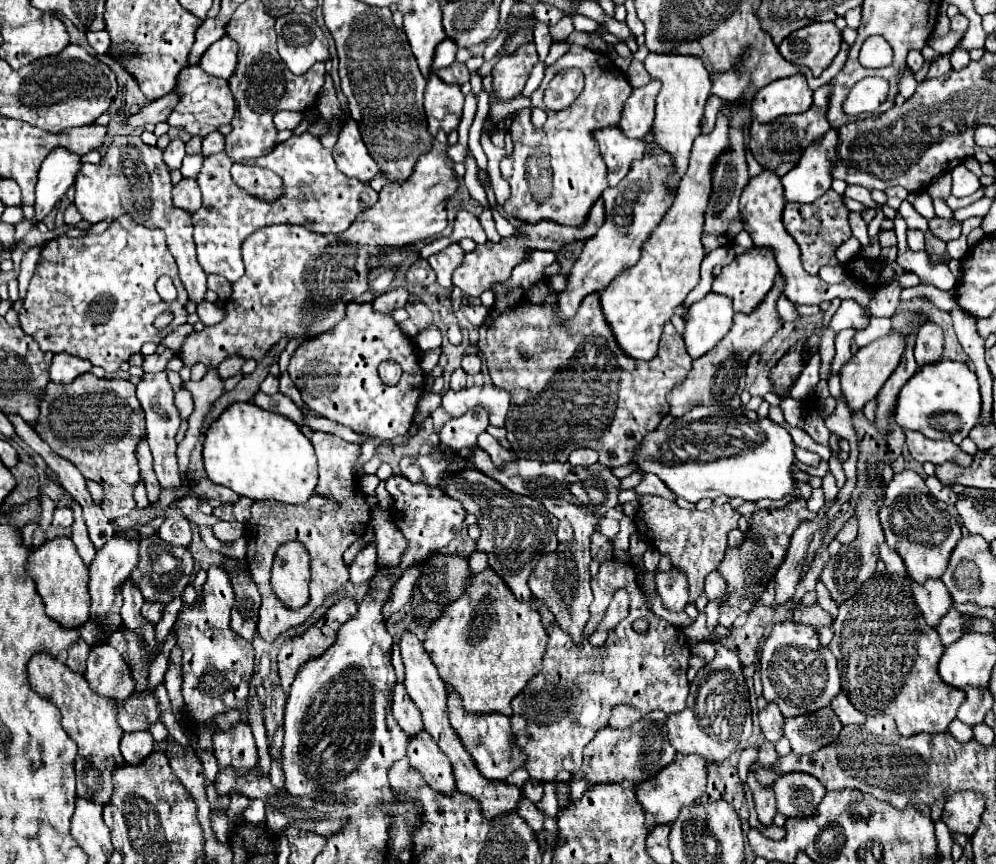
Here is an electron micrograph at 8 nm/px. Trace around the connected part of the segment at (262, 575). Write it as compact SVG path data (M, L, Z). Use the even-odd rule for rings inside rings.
M316 432L310 436L310 442L318 456L318 484L316 494L310 496L304 504L284 504L284 502L254 502L250 520L244 524L244 538L246 538L246 566L252 574L252 580L256 582L262 606L260 606L260 622L258 622L258 634L266 642L274 642L280 634L286 630L306 622L310 614L336 590L340 590L348 582L348 566L342 560L344 550L354 544L354 536L362 536L364 528L370 522L370 508L364 496L358 490L358 476L352 468L356 468L360 458L360 446L344 442L342 438L336 438L332 434ZM318 494L328 494L330 498L340 500L340 508L332 514L322 514L320 506L324 500ZM298 538L304 542L310 554L312 562L312 580L310 580L310 600L302 608L288 608L284 606L270 588L270 568L272 558L276 554L276 548L286 542ZM260 558L260 566L258 566Z

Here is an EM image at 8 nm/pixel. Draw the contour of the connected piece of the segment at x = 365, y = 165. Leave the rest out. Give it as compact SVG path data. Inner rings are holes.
M348 118L340 128L340 136L332 152L338 168L346 176L354 176L360 182L368 182L372 176L378 174L378 166L362 142L358 122L352 118Z

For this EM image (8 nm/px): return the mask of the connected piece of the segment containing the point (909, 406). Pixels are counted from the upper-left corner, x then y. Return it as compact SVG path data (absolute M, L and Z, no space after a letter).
M940 360L922 366L900 390L892 420L900 428L922 432L932 440L952 440L960 444L980 416L980 388L976 374L964 362Z

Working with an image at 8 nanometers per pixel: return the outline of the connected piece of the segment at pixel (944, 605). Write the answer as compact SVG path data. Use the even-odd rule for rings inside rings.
M930 578L930 582L924 582L924 586L916 586L916 582L912 582L912 594L924 614L924 620L932 628L952 608L952 596L942 580Z

